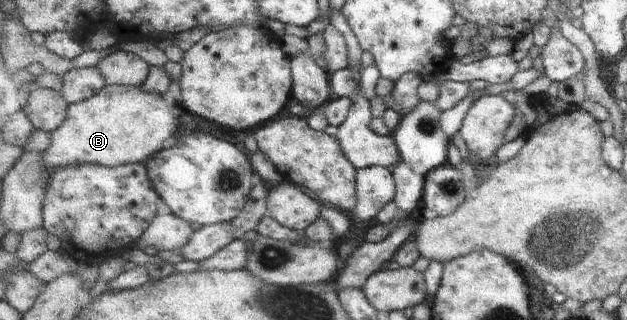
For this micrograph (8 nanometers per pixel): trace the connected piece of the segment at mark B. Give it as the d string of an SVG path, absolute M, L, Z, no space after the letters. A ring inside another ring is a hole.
M107 85L90 99L69 104L66 121L56 131L50 133L50 145L43 153L50 173L60 166L67 165L102 164L114 167L146 162L176 140L174 131L178 129L180 119L172 113L174 106L179 105L168 103L161 93L150 93L142 86L121 85Z

